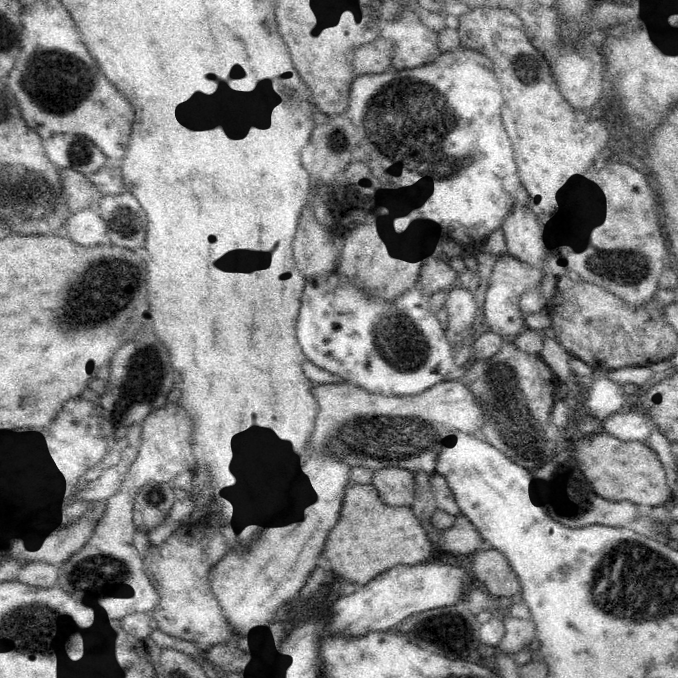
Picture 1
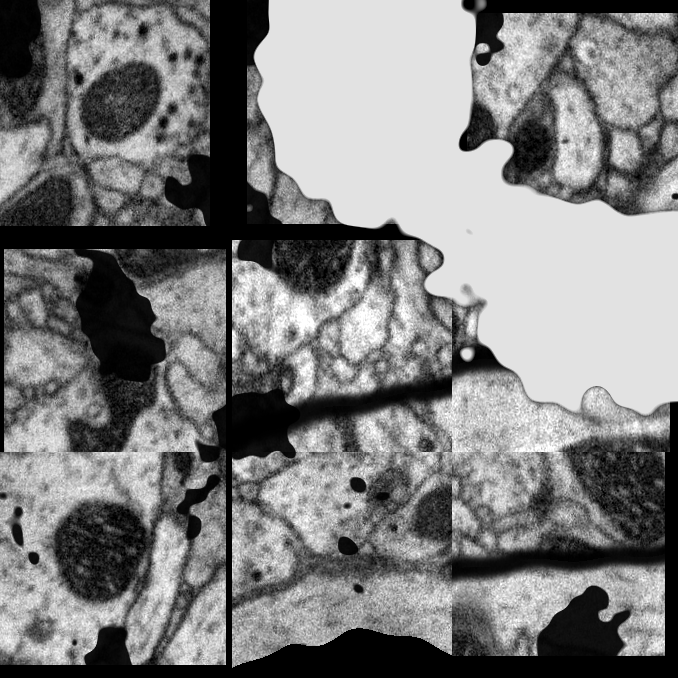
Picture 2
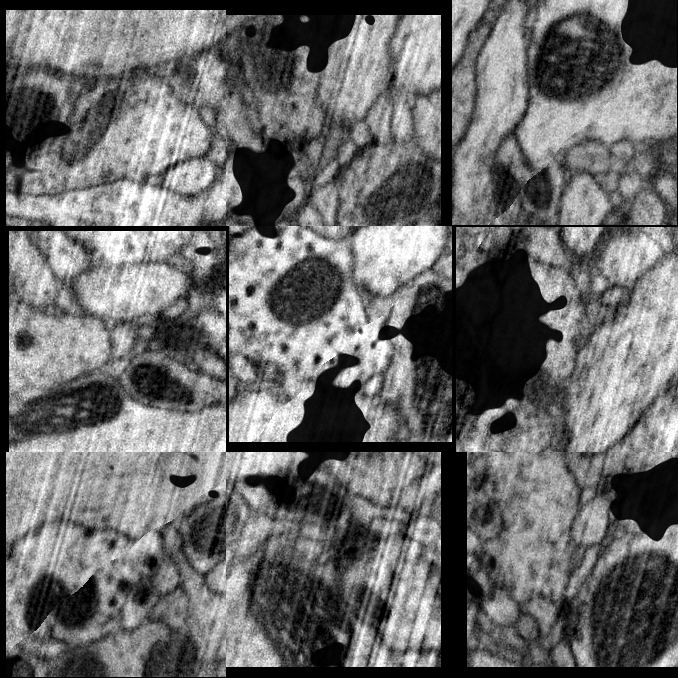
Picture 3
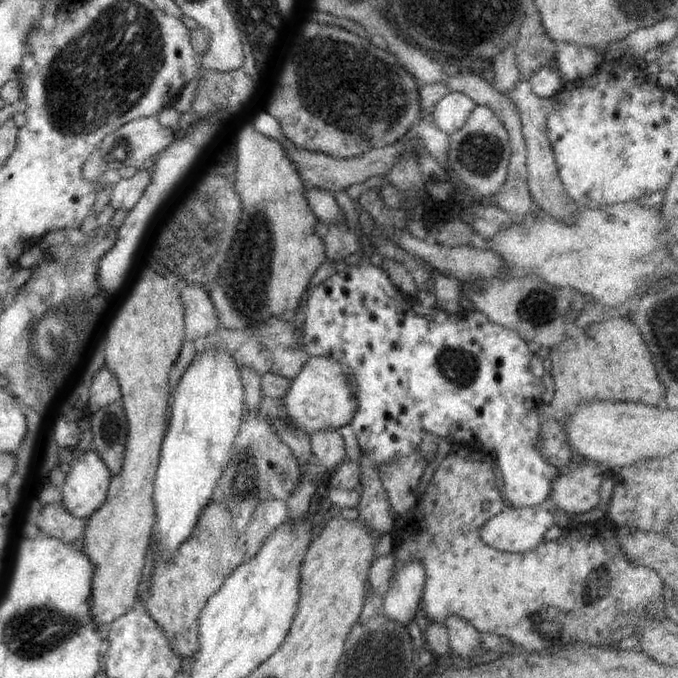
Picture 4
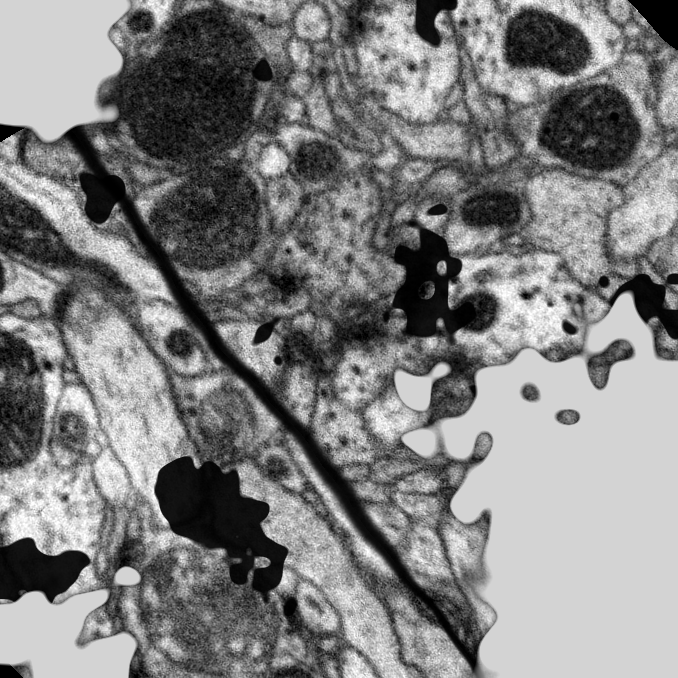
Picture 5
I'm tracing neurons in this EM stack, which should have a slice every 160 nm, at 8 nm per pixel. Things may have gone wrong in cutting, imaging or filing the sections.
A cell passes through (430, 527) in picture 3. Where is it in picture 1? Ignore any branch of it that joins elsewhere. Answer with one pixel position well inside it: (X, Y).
(55, 548)

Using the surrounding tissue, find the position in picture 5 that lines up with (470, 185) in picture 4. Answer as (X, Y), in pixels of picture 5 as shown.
(330, 203)

